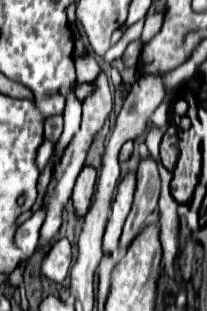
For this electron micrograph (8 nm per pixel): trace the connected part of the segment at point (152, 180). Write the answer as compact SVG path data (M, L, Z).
M152 156L140 158L138 170L136 170L136 192L134 192L134 204L126 218L124 232L120 238L120 254L126 252L128 244L140 234L140 230L146 226L148 216L158 208L158 196L160 196L160 176L158 176L158 162Z

